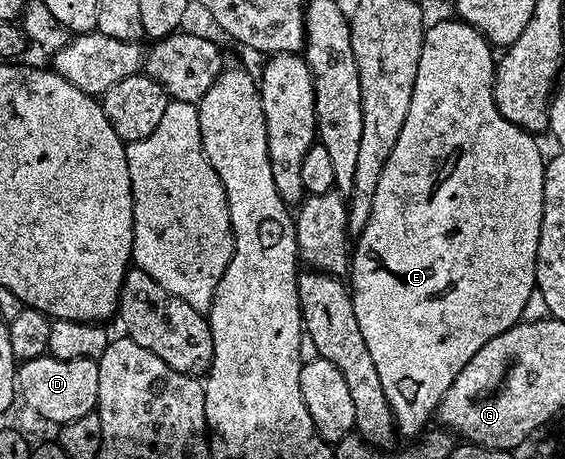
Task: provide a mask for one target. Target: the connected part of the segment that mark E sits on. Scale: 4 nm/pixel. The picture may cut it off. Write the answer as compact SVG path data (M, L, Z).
M460 20L453 22L437 22L425 31L425 39L421 45L419 56L419 72L415 72L415 88L411 92L411 108L407 108L407 120L403 120L403 132L399 132L399 140L395 140L395 148L391 156L387 156L387 164L383 164L383 176L379 176L379 188L375 188L375 196L371 204L371 216L356 239L355 249L351 254L351 293L355 320L359 320L359 328L363 331L363 340L367 340L367 348L371 351L371 360L375 360L375 369L379 372L379 381L383 384L383 392L391 404L393 419L397 421L398 431L402 435L417 434L434 417L439 403L451 388L455 376L463 372L467 360L487 344L495 336L507 332L507 328L522 321L525 305L531 292L537 288L535 264L537 249L541 235L543 220L543 176L546 159L541 158L541 150L532 133L521 130L511 120L507 120L499 112L493 95L493 75L495 73L495 50L483 35Z

